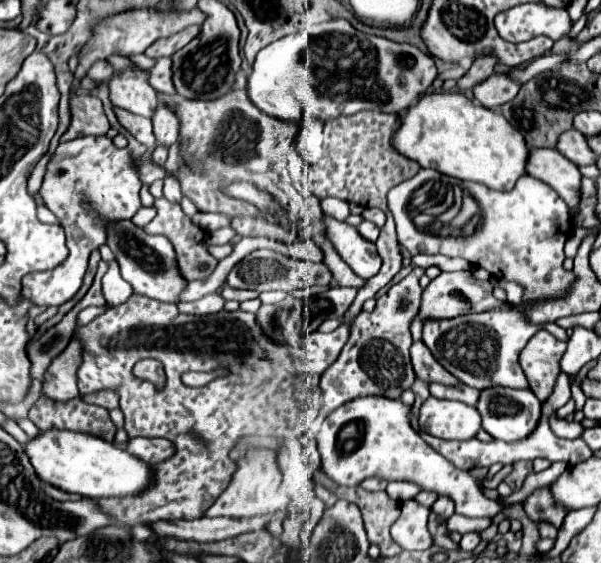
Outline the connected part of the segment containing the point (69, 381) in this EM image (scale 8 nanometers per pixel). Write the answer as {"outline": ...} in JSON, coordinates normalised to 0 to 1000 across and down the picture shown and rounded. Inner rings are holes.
{"outline":[[[118,604],[115,615],[105,622],[101,632],[95,632],[82,657],[72,668],[72,700],[78,707],[111,714],[118,707],[131,703],[128,693],[128,654],[135,647],[135,611],[128,604]]]}

